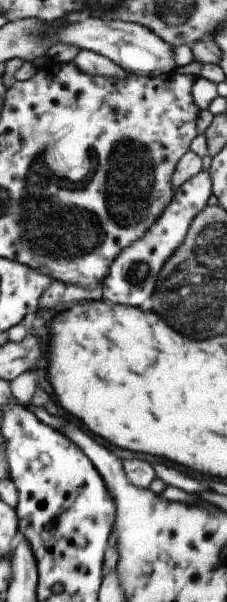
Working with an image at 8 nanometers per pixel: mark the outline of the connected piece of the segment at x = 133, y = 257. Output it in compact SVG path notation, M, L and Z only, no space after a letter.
M201 170L195 176L191 176L189 180L181 183L181 186L173 194L169 205L161 212L161 216L153 222L153 226L139 240L135 240L131 246L123 248L115 260L111 262L107 275L102 281L102 299L108 303L137 306L141 310L149 311L149 298L153 294L159 268L171 256L171 252L183 242L191 220L205 208L211 194L211 178L208 170Z

